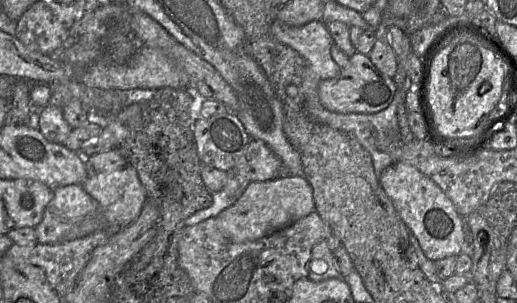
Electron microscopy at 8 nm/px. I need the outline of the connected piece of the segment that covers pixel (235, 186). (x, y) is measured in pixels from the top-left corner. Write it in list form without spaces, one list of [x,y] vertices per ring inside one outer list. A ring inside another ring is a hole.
[[[230,175],[226,185],[212,193],[213,200],[210,206],[193,213],[184,221],[184,226],[197,224],[210,217],[217,217],[224,209],[231,206],[244,192],[250,181],[239,175]]]

